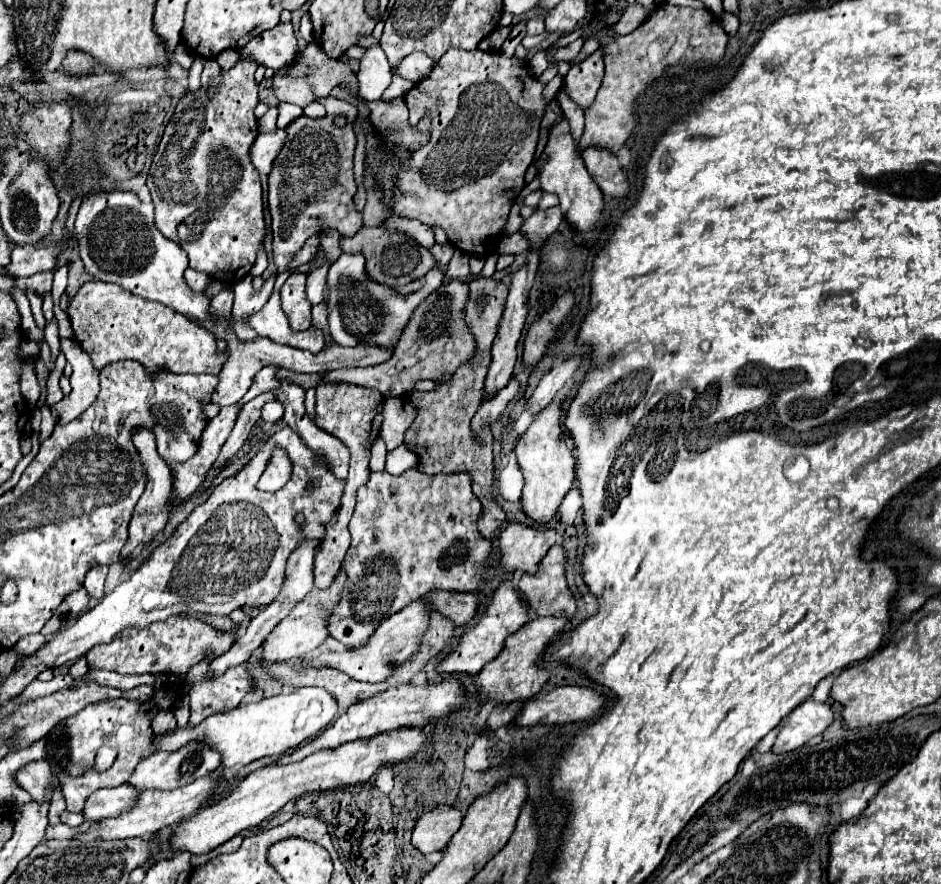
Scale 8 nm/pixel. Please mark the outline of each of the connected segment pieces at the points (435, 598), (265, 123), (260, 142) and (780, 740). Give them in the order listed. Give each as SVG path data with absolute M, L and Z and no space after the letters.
M432 590L428 592L428 602L432 608L444 612L456 626L468 624L478 610L478 594L474 592L448 592L448 590Z
M277 107L269 108L266 114L264 114L263 117L258 119L259 123L258 132L259 133L274 132L277 129L276 122L278 114L279 112Z
M276 130L274 134L258 134L256 136L256 140L250 148L250 160L260 174L268 174L276 154L280 152L280 146L284 144L284 138L286 138L284 130Z
M808 698L788 716L772 750L776 754L790 752L806 744L812 736L822 734L832 722L834 722L834 708L830 704L822 704Z

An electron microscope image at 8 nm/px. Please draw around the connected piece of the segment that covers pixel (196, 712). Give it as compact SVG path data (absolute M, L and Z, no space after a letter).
M206 656L204 660L192 666L186 674L186 678L190 682L188 698L190 698L190 724L192 726L198 726L204 718L212 716L212 714L228 712L228 710L236 708L240 704L242 696L252 686L252 676L244 670L244 666L232 666L220 676L210 676L210 664L214 660L216 660L216 656Z

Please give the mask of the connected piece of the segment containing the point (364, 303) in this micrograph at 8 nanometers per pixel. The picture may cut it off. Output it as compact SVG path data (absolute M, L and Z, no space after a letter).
M342 254L330 266L328 276L326 276L326 304L328 304L330 336L338 346L370 344L370 346L384 346L392 350L398 344L416 306L422 302L424 296L428 296L434 290L434 283L428 282L418 292L400 296L396 288L378 284L368 276L362 254Z

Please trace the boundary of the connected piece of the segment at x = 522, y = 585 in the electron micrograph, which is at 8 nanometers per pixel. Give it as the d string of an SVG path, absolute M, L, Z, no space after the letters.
M552 546L546 556L540 560L538 570L534 574L524 574L518 582L518 590L522 598L528 602L528 606L538 616L574 616L576 612L576 598L566 582L566 550L562 546Z

